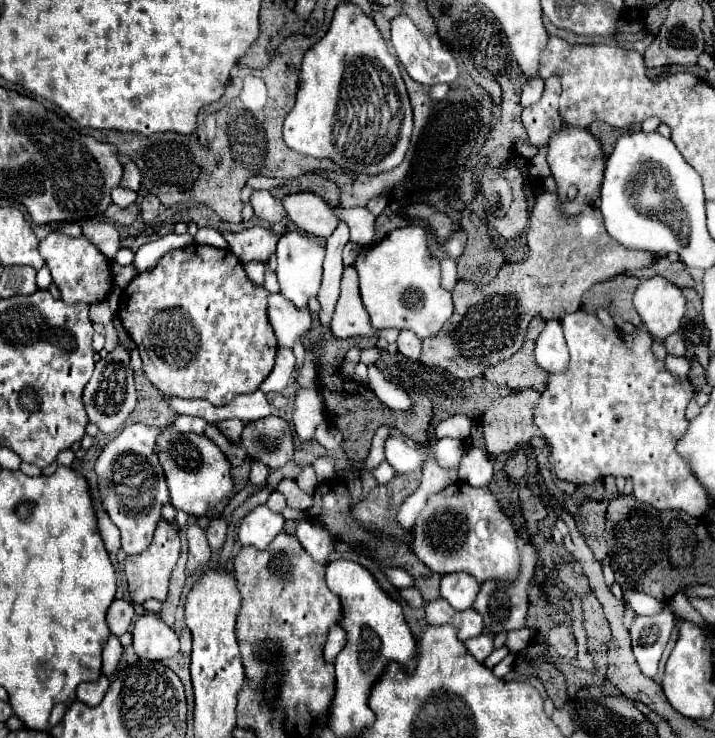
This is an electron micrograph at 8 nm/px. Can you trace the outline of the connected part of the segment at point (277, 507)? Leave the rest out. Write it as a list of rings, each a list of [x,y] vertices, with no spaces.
[[[272,491],[270,493],[270,497],[268,497],[268,503],[266,503],[272,511],[276,511],[276,513],[280,513],[284,507],[286,507],[286,499],[284,499],[284,495],[282,493],[278,493],[278,491]]]

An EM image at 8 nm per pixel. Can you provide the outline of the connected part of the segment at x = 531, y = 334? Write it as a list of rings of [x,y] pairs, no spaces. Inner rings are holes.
[[[534,317],[532,323],[528,325],[526,339],[520,351],[512,355],[510,359],[506,359],[504,363],[498,363],[496,367],[486,369],[484,377],[490,383],[508,387],[514,391],[522,391],[528,387],[536,391],[543,391],[548,381],[548,373],[542,367],[538,367],[534,359],[534,345],[542,329],[544,329],[544,321],[540,317]]]

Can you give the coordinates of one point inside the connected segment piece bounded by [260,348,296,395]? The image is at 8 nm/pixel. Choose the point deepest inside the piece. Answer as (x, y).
(277, 380)

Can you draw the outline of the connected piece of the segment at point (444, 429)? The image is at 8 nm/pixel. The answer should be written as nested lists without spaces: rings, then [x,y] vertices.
[[[456,415],[456,417],[450,417],[446,421],[442,421],[436,429],[434,429],[434,435],[438,439],[442,437],[452,437],[452,439],[468,439],[470,435],[470,429],[472,429],[472,419],[464,417],[464,415]]]

